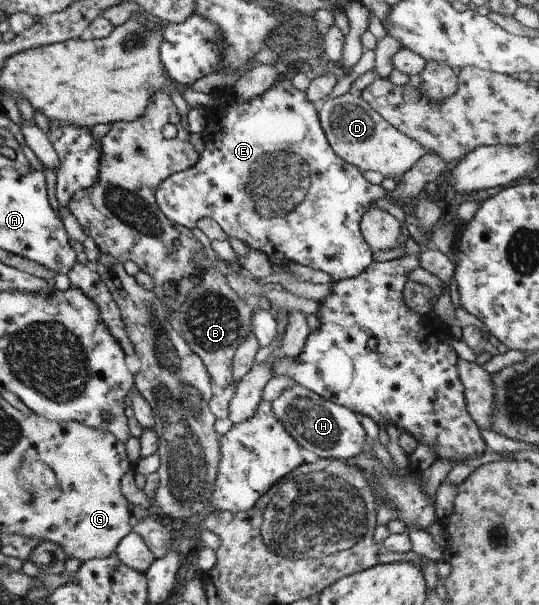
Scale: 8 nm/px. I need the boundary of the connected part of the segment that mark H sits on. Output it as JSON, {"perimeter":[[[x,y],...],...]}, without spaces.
{"perimeter":[[[296,384],[284,389],[270,402],[270,407],[286,433],[300,447],[312,451],[319,458],[348,460],[363,451],[365,431],[358,416],[347,407],[322,399],[301,385]]]}

